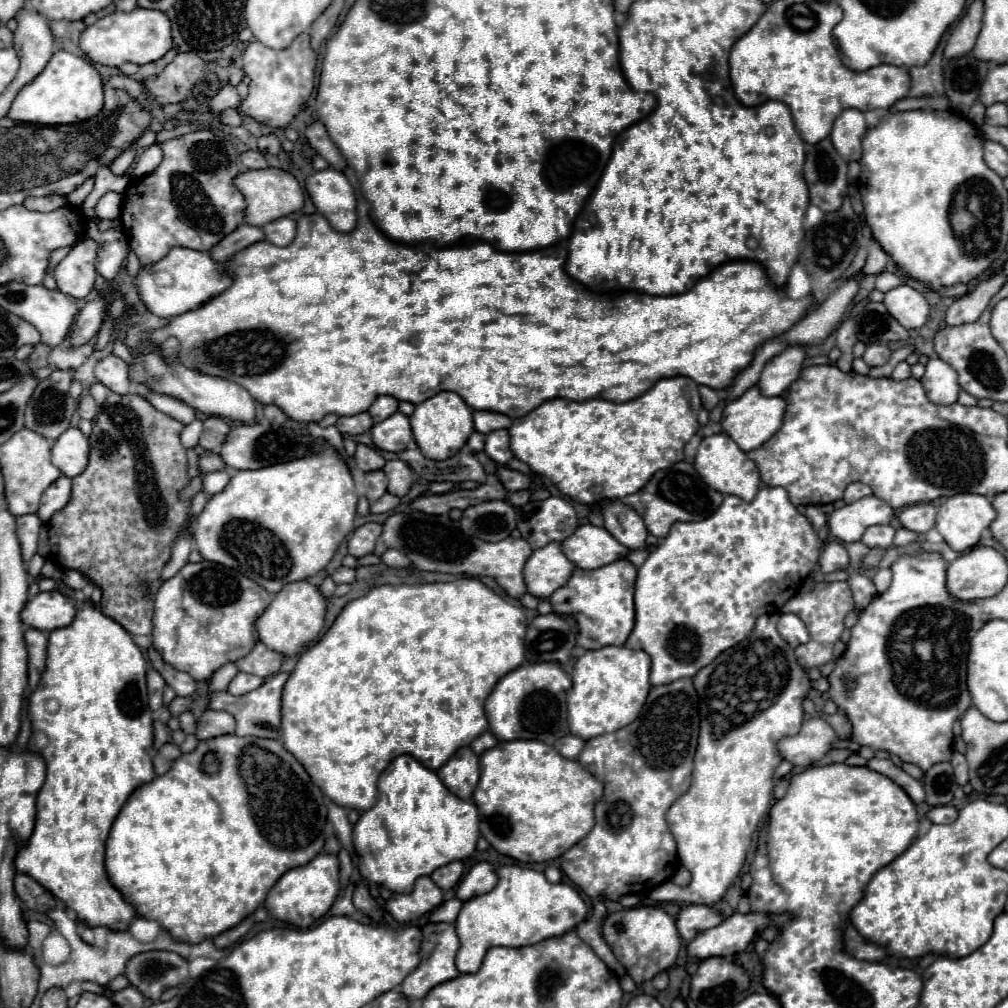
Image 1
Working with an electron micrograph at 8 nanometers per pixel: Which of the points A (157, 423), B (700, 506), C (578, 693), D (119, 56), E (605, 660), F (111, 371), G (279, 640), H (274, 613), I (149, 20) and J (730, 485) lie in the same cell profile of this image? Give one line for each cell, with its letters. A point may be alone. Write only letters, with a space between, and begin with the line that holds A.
A
B
C E
D I
F
G H
J

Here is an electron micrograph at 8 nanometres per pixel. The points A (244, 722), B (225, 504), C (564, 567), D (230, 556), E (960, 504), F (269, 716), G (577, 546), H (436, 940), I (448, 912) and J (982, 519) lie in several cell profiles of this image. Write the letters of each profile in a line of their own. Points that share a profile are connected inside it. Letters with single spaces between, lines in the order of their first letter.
A F
B D
C
E J
G
H
I

